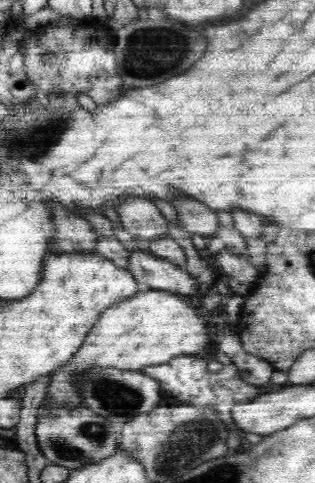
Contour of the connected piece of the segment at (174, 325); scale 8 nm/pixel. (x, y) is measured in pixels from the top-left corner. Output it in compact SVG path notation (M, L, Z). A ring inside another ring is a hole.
M160 290L139 292L127 301L116 302L100 315L68 365L51 374L44 404L64 404L68 410L84 409L80 390L76 387L76 375L86 370L140 372L174 357L198 354L208 343L210 325L200 317L196 307L196 301Z

